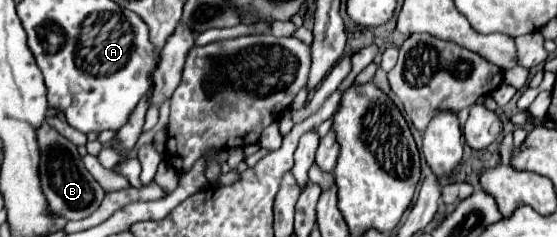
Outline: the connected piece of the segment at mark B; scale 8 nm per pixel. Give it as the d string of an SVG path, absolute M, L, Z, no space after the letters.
M42 123L42 127L38 129L38 149L40 149L40 185L42 193L46 195L50 211L74 221L98 209L100 201L104 199L104 189L84 167L76 145L62 137L58 131L54 131L48 123Z

